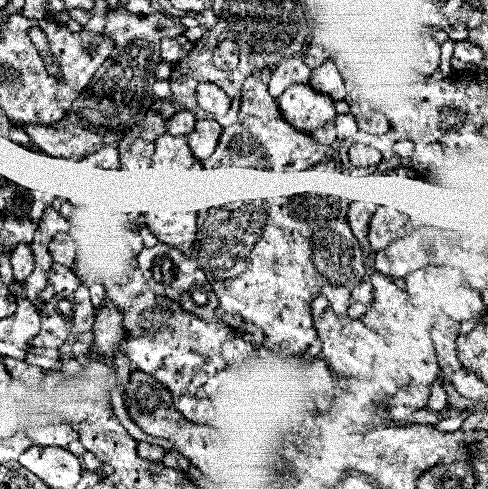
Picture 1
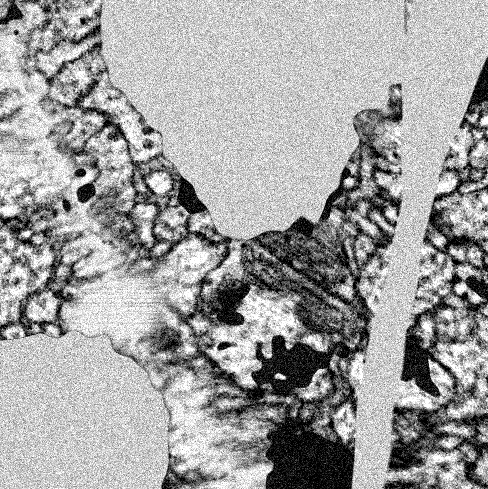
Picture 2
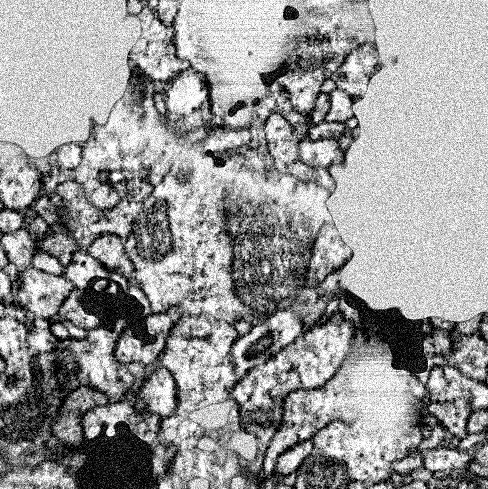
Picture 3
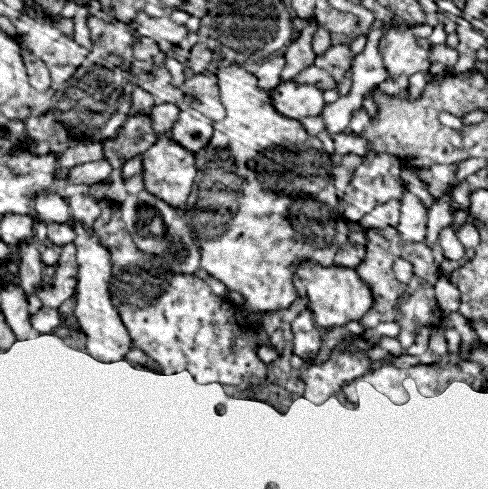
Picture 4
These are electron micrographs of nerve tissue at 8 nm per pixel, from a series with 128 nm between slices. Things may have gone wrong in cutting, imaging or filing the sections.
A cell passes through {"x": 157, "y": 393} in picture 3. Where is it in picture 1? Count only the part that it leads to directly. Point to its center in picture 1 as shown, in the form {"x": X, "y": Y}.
{"x": 318, "y": 381}

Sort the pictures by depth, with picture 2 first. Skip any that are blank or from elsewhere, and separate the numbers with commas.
2, 4, 1, 3

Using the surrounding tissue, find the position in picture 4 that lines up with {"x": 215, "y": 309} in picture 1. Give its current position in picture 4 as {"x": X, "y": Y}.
{"x": 201, "y": 277}

